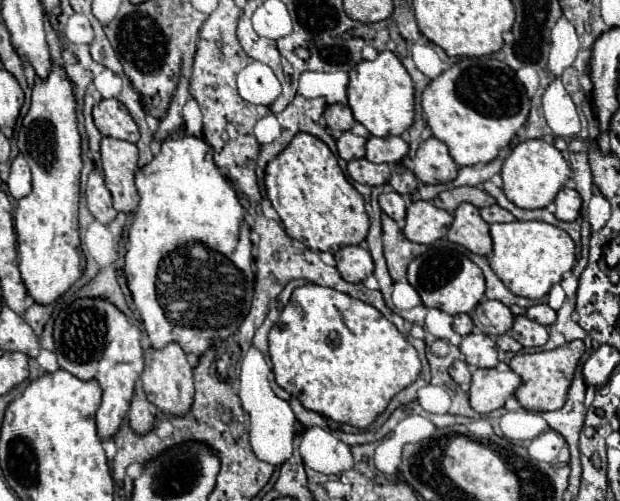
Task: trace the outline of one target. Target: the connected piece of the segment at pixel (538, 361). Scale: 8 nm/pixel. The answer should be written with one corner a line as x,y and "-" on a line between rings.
574,340
570,344
564,344
560,348
554,348
550,352
534,352
534,354
516,354
510,360
510,368
520,374
522,386
516,390
516,400
526,408
534,412
544,410
558,410
566,402
566,394
570,388
570,382
574,378
576,366
584,354
584,342

